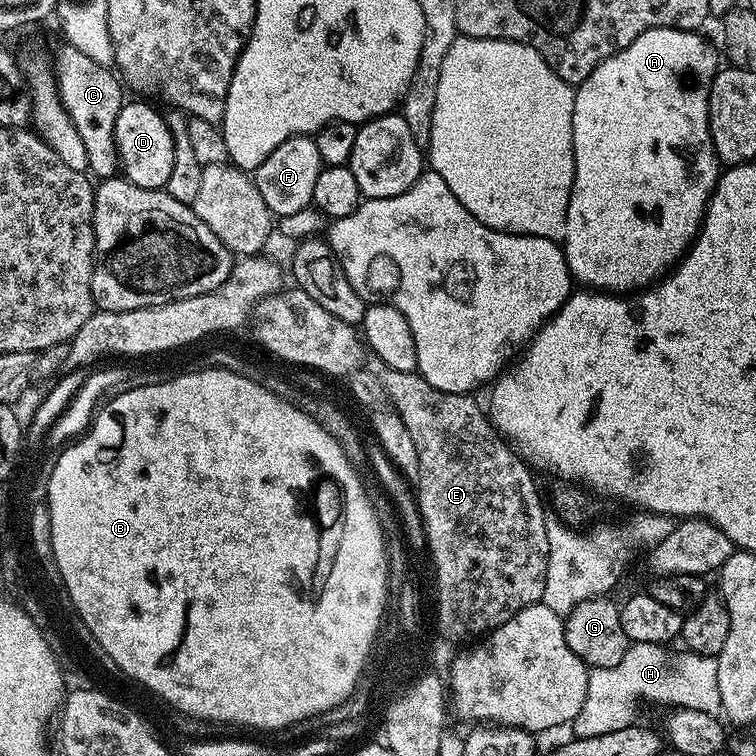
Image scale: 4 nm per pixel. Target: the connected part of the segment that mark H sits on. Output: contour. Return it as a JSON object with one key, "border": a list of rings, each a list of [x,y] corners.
{"border":[[[632,642],[616,666],[592,668],[588,673],[584,701],[570,722],[573,733],[576,736],[597,736],[623,728],[629,719],[628,711],[639,700],[648,704],[670,704],[673,709],[693,708],[719,713],[722,672],[717,661],[697,652],[679,650],[668,653],[666,649],[664,644]]]}

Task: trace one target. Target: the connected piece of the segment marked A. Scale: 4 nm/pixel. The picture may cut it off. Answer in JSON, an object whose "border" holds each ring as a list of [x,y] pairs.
{"border":[[[684,26],[648,28],[642,34],[638,34],[638,38],[630,42],[630,46],[604,59],[575,89],[576,97],[572,115],[574,182],[568,199],[562,247],[568,268],[572,271],[573,281],[580,283],[581,280],[584,283],[581,285],[589,289],[603,290],[609,294],[632,294],[649,287],[653,282],[659,281],[687,253],[699,233],[700,225],[704,223],[708,199],[712,196],[722,171],[722,165],[720,159],[716,157],[708,129],[708,88],[717,74],[718,63],[716,64],[715,50],[698,33],[688,31],[692,30]]]}

